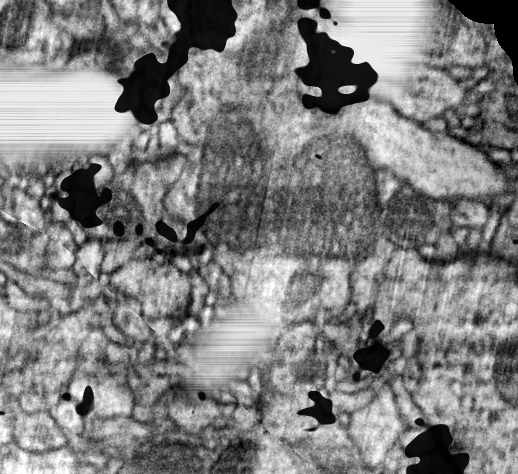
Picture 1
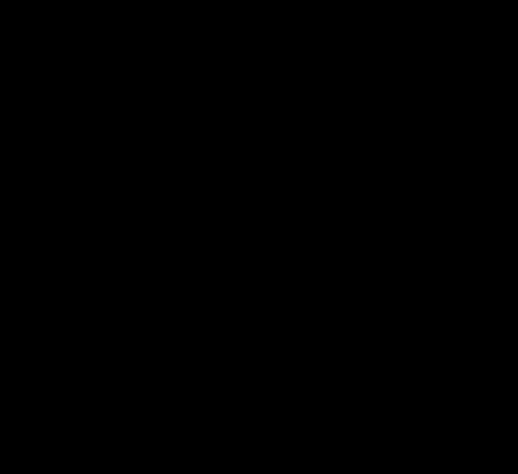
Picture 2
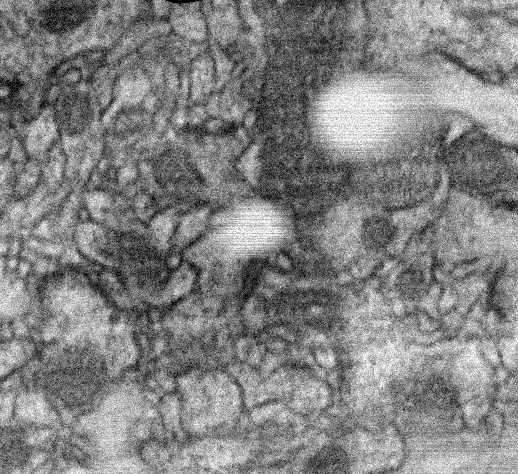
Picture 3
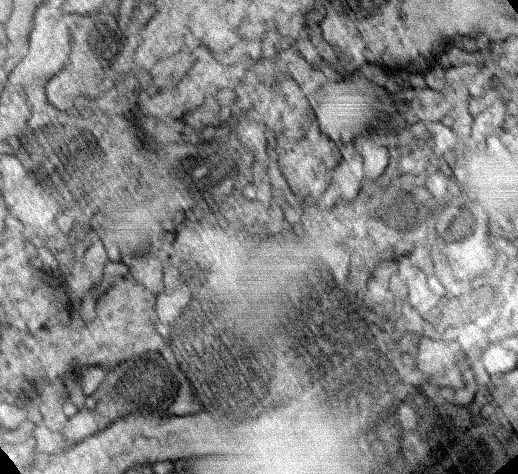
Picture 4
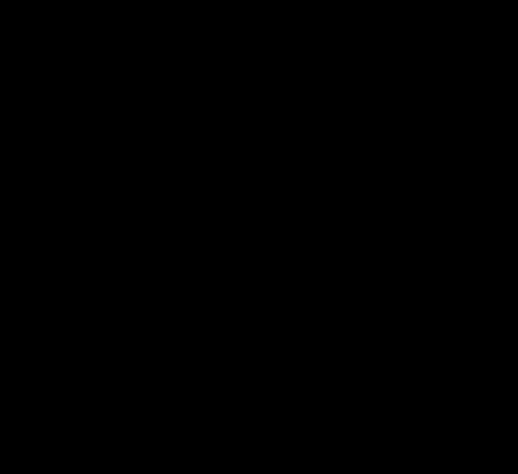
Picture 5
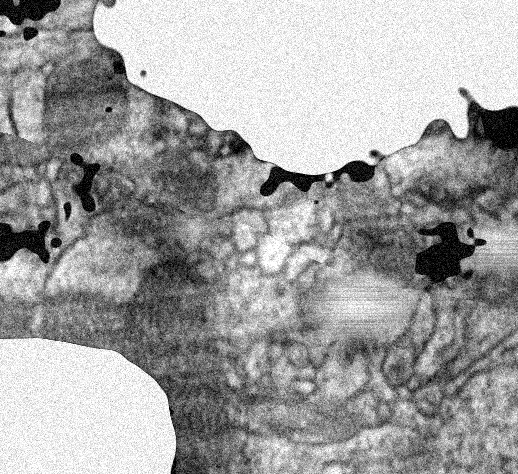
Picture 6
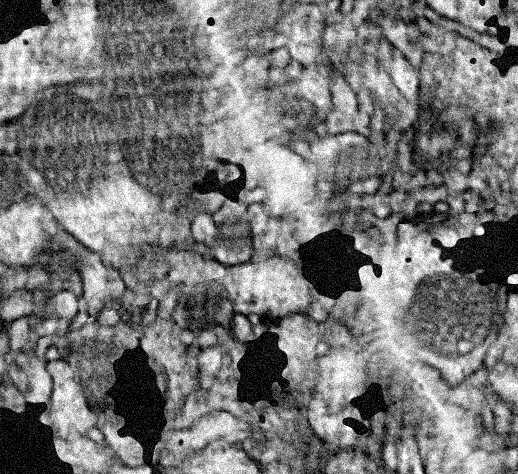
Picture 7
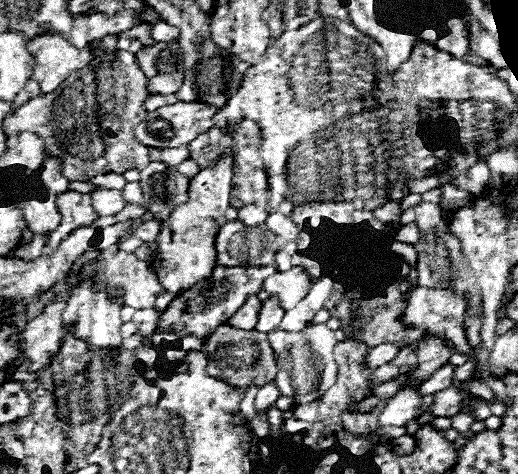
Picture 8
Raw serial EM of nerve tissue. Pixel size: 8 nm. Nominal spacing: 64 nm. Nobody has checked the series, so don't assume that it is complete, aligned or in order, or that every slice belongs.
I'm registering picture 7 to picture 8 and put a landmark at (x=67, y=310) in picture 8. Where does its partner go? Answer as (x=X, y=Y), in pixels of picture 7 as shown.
(x=316, y=409)

